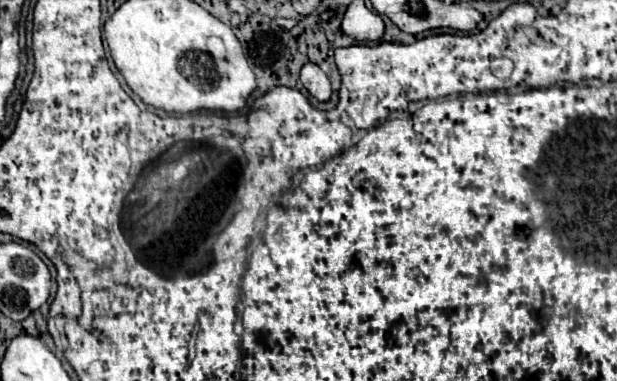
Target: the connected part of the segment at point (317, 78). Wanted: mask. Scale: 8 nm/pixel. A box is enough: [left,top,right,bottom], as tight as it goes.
[300,63,330,101]

